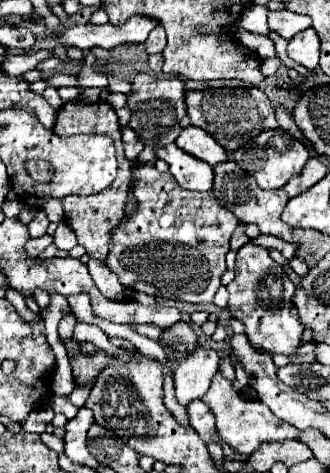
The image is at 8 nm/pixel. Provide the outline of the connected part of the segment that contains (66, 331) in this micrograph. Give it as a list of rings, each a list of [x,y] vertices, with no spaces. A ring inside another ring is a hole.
[[[68,313],[66,317],[62,317],[62,321],[60,321],[60,325],[58,325],[58,331],[60,331],[60,339],[62,339],[62,341],[72,337],[74,325],[76,325],[76,317],[74,317],[72,313]]]

